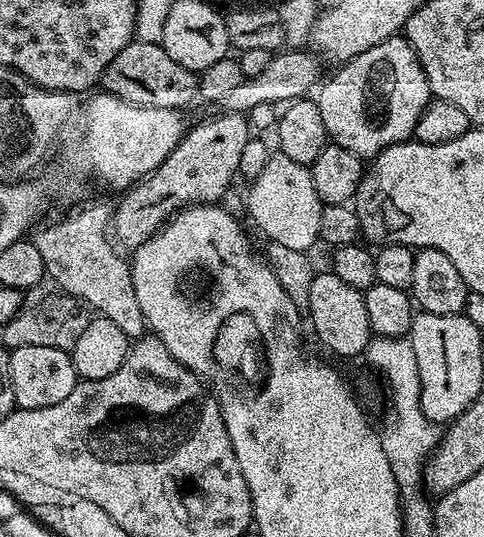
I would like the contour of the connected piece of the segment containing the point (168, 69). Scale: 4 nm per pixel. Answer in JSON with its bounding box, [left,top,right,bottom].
[102,39,200,109]

